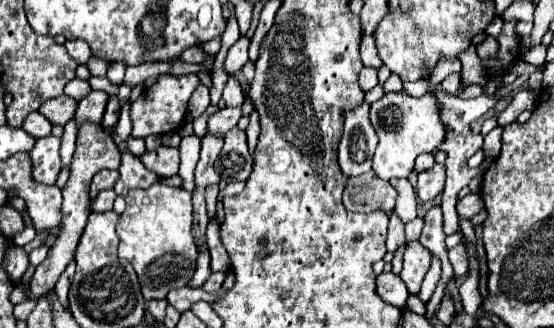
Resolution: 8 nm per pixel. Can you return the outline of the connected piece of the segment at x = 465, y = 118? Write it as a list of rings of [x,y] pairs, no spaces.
[[[517,79],[513,85],[503,85],[503,89],[499,89],[493,97],[485,97],[485,95],[479,95],[475,99],[461,99],[457,95],[451,95],[447,91],[443,91],[441,85],[433,85],[429,89],[429,93],[437,99],[439,103],[439,115],[441,115],[441,123],[445,125],[445,141],[441,143],[439,151],[445,151],[447,153],[447,159],[445,159],[445,169],[447,169],[447,183],[445,183],[445,189],[443,189],[443,201],[441,201],[441,211],[443,211],[443,230],[447,235],[453,235],[459,231],[459,215],[457,215],[457,193],[469,185],[469,181],[477,175],[481,175],[479,169],[469,169],[467,165],[467,159],[477,153],[483,145],[483,135],[473,135],[469,125],[471,121],[479,119],[481,115],[485,115],[489,109],[495,107],[495,103],[499,99],[503,99],[505,95],[509,95],[513,89],[519,89],[521,87],[521,81]]]

